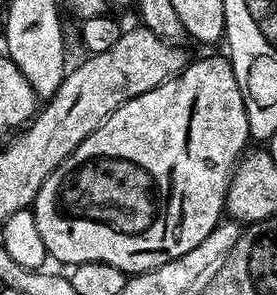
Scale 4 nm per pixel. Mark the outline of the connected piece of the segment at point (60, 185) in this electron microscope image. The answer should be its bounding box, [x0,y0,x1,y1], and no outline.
[31,55,251,274]

